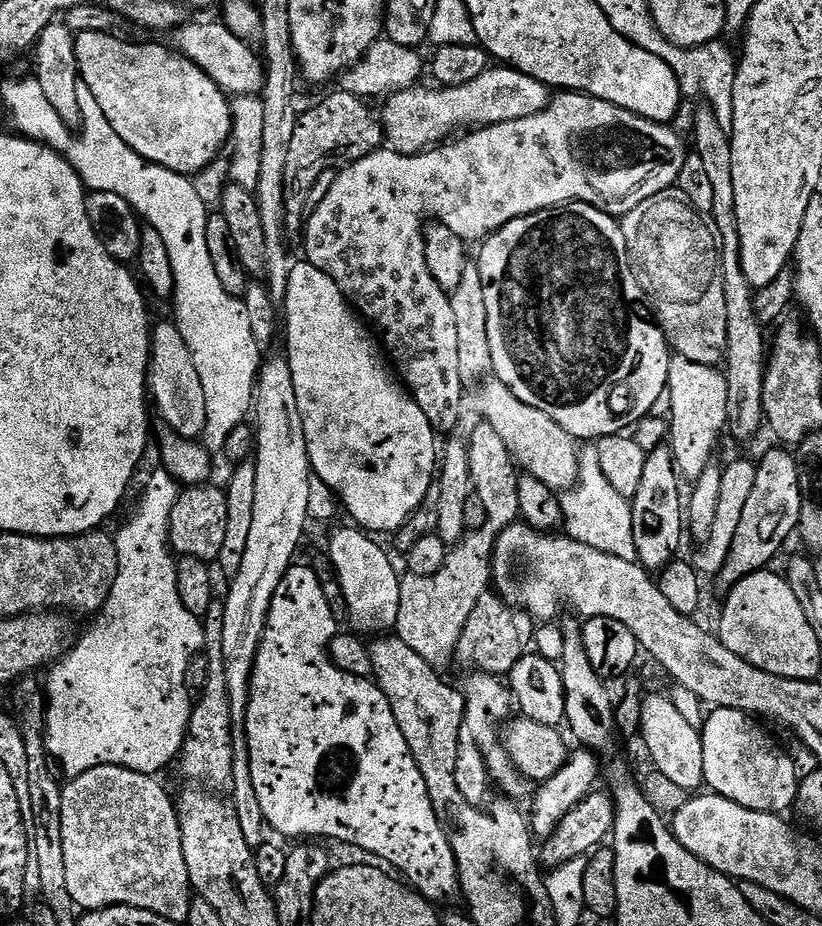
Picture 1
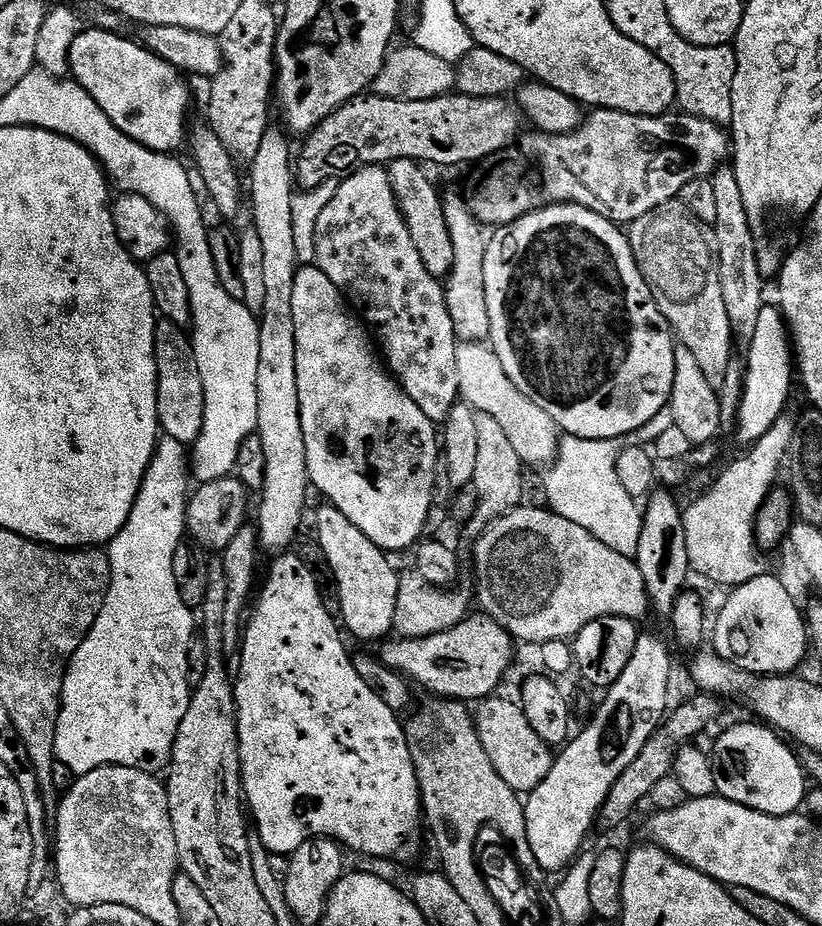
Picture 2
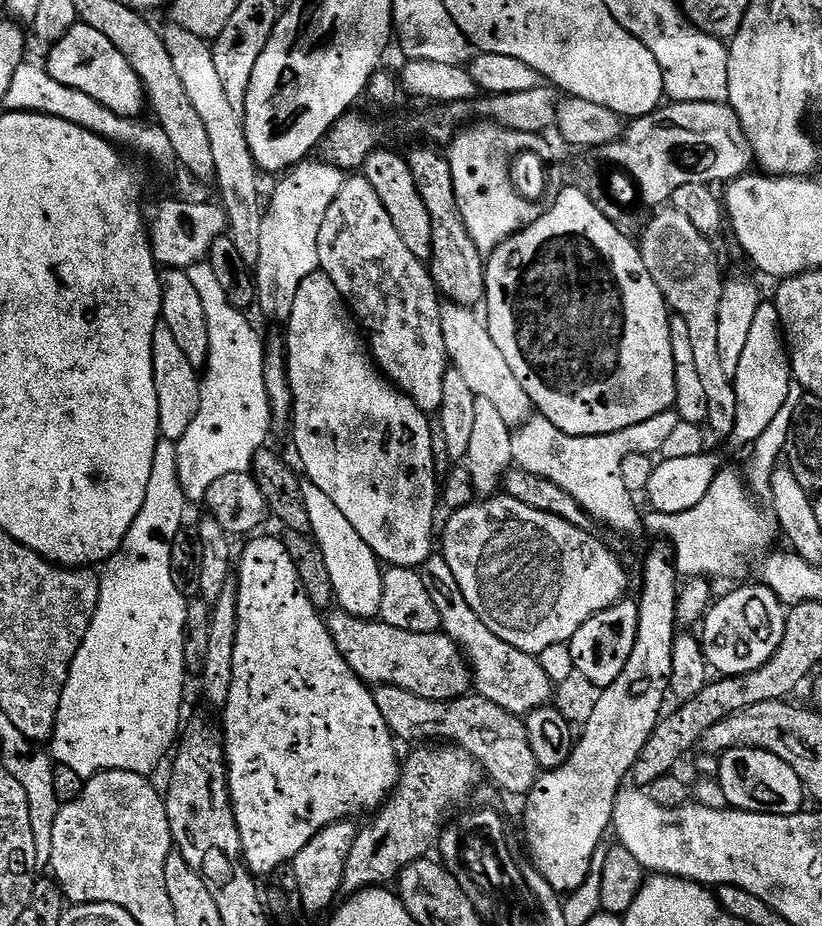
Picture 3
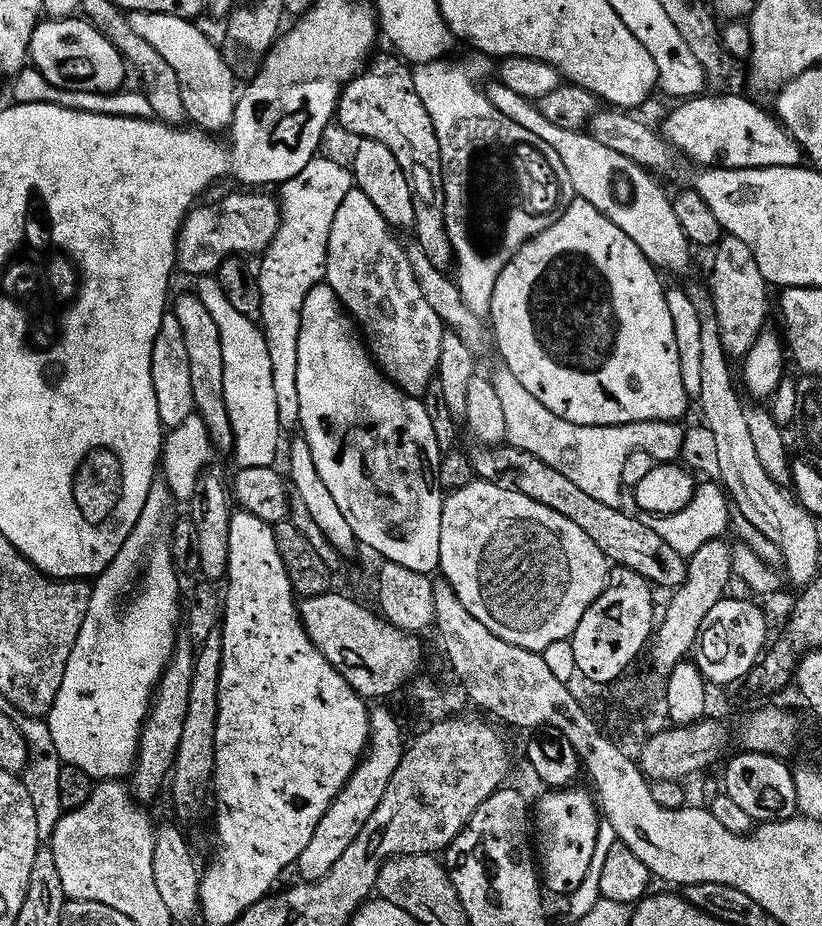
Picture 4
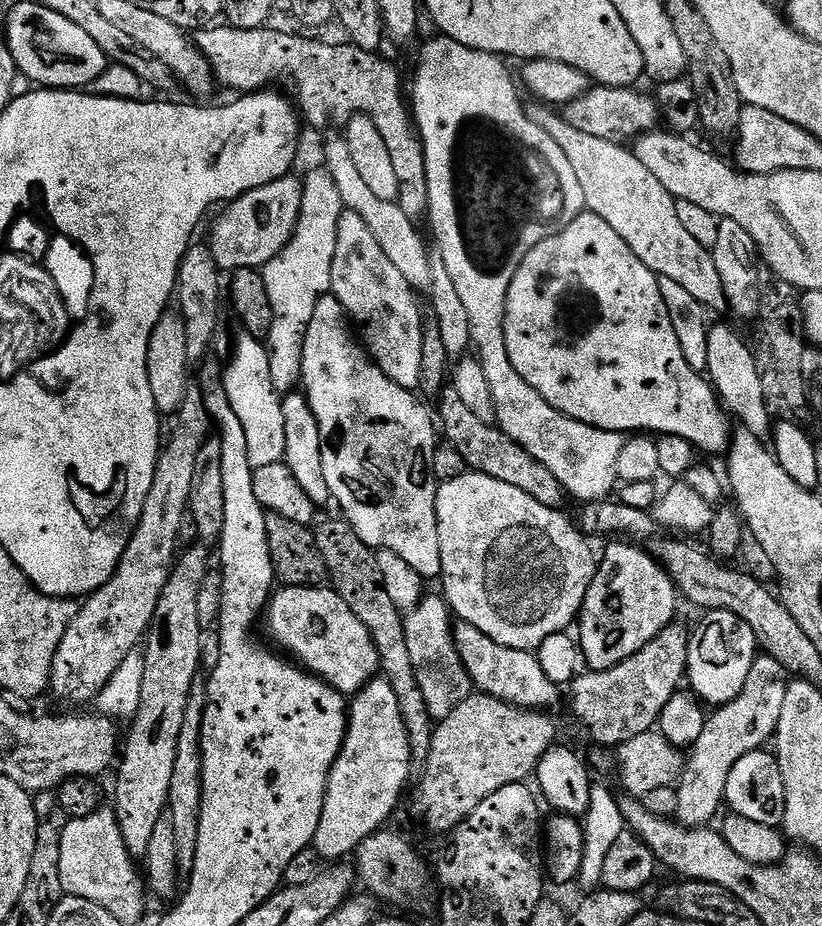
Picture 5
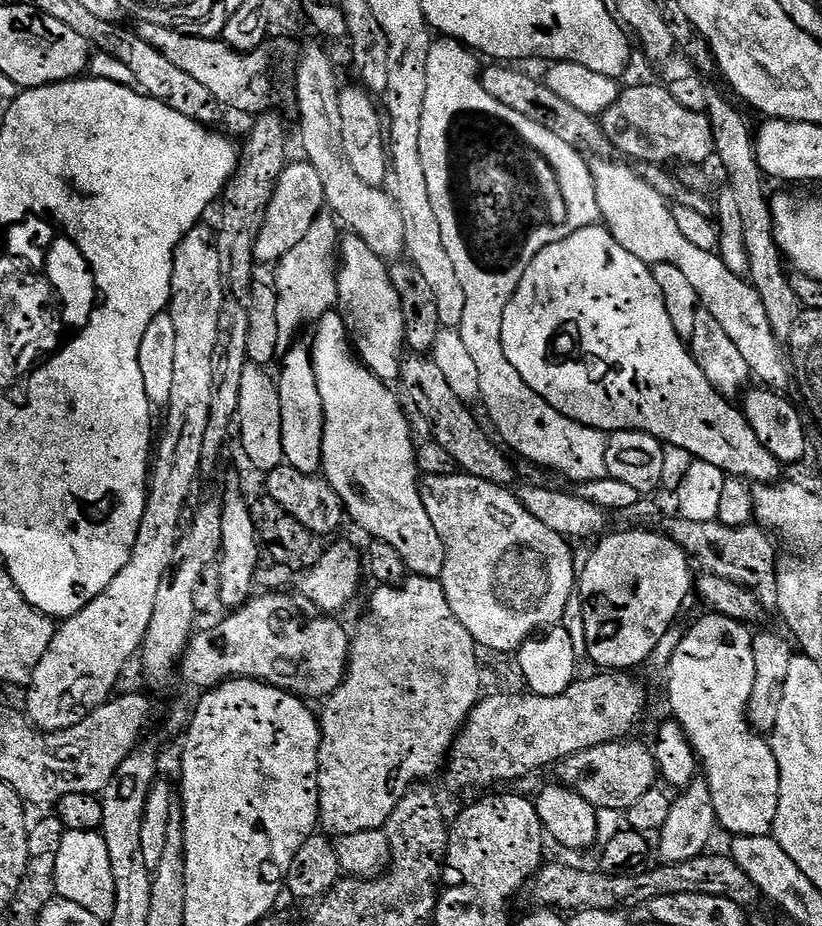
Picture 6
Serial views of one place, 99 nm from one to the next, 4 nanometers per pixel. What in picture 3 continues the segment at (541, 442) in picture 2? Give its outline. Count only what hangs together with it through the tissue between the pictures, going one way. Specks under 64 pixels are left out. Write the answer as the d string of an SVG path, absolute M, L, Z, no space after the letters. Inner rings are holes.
M441 303L440 321L446 338L448 359L464 375L470 390L474 390L476 396L490 398L490 402L510 426L525 424L534 412L530 394L522 390L522 385L518 383L518 378L514 378L506 358L502 358L502 350L494 346L494 338L490 338L487 323L481 317L479 320L472 312L475 311L471 307L462 304Z

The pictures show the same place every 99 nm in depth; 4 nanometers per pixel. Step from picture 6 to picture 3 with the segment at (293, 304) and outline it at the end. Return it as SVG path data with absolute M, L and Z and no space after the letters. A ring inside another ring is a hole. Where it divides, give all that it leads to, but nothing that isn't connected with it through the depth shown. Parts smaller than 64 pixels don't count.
M309 158L301 164L297 164L284 177L281 177L274 196L269 201L261 231L261 253L259 262L254 268L256 281L257 303L263 312L280 322L287 321L291 315L294 304L294 296L298 287L310 274L319 271L320 259L318 258L318 237L322 228L326 212L331 202L338 196L338 192L344 185L346 174L333 164L328 164L318 158Z

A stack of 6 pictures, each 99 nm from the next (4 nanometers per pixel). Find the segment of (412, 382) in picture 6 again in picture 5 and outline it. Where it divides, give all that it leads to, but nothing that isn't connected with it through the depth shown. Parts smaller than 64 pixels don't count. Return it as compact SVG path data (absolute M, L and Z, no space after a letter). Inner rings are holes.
M451 386L445 387L441 393L438 408L438 428L443 439L465 459L471 471L498 478L498 482L507 482L510 486L518 486L522 494L530 494L530 498L534 498L534 502L542 502L542 506L555 509L561 507L560 503L566 500L566 493L563 486L554 478L554 474L550 474L550 470L546 470L546 466L542 466L538 458L534 458L525 448L518 446L518 442L511 440L499 427L482 422L480 418L470 414L469 408L462 403L462 398L458 398Z

